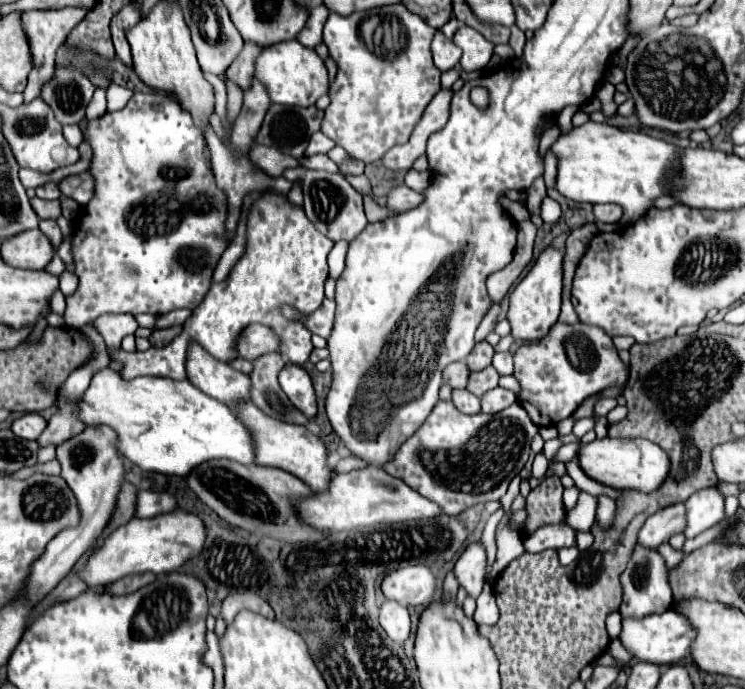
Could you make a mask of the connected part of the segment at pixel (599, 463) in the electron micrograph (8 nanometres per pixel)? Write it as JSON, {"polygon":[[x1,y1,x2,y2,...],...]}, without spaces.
{"polygon":[[594,439,592,443,582,443,578,447,576,461,590,479,614,489,654,491,658,485,662,485,670,469,670,459,666,453,648,439]]}

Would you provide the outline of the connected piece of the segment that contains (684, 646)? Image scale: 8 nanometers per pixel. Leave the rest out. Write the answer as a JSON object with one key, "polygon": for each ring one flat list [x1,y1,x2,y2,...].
{"polygon":[[668,609,666,613,646,615,642,619,638,619,638,617,622,619,622,631,620,631,618,639,622,641,624,649,630,651,640,661,648,661,648,663,656,663,656,665,662,665,662,663,674,665,680,659,684,659,686,655,690,655,690,643,694,639,694,629,686,621,686,617,676,613,674,609]]}

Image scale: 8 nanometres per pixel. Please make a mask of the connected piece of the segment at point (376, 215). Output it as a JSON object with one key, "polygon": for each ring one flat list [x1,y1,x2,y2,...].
{"polygon":[[364,197,364,209,366,209,366,217,368,221,382,221,386,217,390,217,390,209,388,207,380,207,372,197]]}

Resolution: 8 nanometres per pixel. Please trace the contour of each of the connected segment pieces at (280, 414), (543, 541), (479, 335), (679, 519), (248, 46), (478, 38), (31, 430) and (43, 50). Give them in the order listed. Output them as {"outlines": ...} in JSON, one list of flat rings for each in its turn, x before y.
{"outlines":[[[266,353,254,359,252,365,254,369,250,373,250,381,252,381,250,399,254,401,254,405,258,405,266,415,276,417,280,421,306,425,308,419,290,405,290,399,286,397,286,393,278,383,278,373,286,365,280,353]],[[566,523,544,525,542,529,536,529,534,535,530,533,524,537,524,549,528,553,572,546,576,546,576,531]],[[492,305,490,313,486,315,486,319,482,319,482,323,480,323,478,331,476,331,476,341,482,341,482,339,486,339,486,335,488,335,488,333,494,329,494,319,496,319,498,311,500,311,500,305]],[[684,503,668,505,662,511,654,513,650,519,646,519,644,527,638,533,638,543,646,547,658,547,666,543,672,535,684,533,684,529,686,529]],[[244,41,242,51,234,59,234,63,226,69,226,77,232,79,234,83,238,83,242,89,250,87,250,79,252,79,252,73,254,73,254,61,256,61,256,57,260,55,262,49,264,47,258,45,258,43]],[[462,25,456,31,454,43,460,45,460,49,462,49,460,67,464,71,484,69,494,53,494,43,490,43,484,35,480,35,476,29,470,29,466,25]],[[26,413,12,423,12,431,22,439,36,439,46,429,46,419,38,413]],[[60,9,60,11,28,11,22,15,22,25,26,29,26,35,30,35,30,49,32,49,32,57,34,57,34,69,30,71,28,77,28,85,24,89,24,103,30,103,34,99,40,97,42,87,46,85,46,81,50,81,52,73,54,73,54,55,56,49,66,41,68,33,72,31,74,25,78,25,78,21,86,15,84,9]]]}

